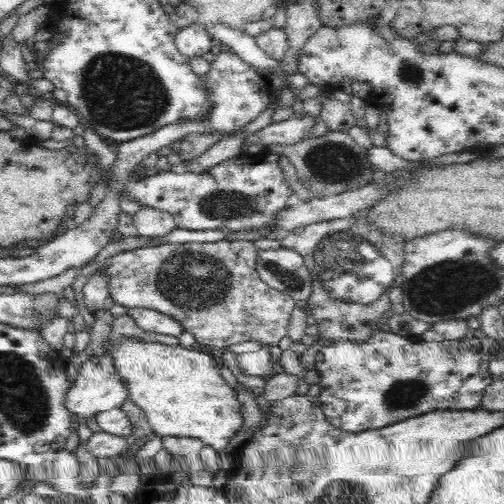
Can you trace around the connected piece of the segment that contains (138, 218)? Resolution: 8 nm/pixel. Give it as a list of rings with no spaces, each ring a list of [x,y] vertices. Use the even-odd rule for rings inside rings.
[[[141,206],[140,210],[134,214],[133,220],[137,234],[146,238],[166,236],[168,232],[177,228],[175,219],[168,212],[148,206]]]

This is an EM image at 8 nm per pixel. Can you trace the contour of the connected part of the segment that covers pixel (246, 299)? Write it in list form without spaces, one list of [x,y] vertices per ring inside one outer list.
[[[226,239],[211,243],[153,245],[122,251],[107,259],[103,266],[108,279],[108,295],[126,308],[151,308],[174,317],[198,342],[214,349],[253,340],[262,346],[278,345],[287,336],[287,326],[296,300],[265,284],[256,270],[256,256],[263,252],[252,241]]]

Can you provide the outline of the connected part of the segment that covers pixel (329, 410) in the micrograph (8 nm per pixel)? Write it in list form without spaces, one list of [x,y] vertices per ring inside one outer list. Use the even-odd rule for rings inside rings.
[[[383,330],[372,332],[364,342],[340,340],[323,346],[315,356],[315,370],[320,373],[318,400],[325,418],[334,428],[359,433],[376,430],[437,410],[474,410],[479,407],[484,390],[496,378],[488,371],[490,355],[470,345],[469,336],[457,341],[424,341],[406,338]]]

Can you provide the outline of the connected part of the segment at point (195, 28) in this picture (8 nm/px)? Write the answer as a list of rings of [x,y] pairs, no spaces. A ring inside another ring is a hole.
[[[199,20],[186,28],[179,29],[175,36],[176,48],[187,60],[194,56],[204,56],[210,50],[211,36],[205,29],[204,21]]]

